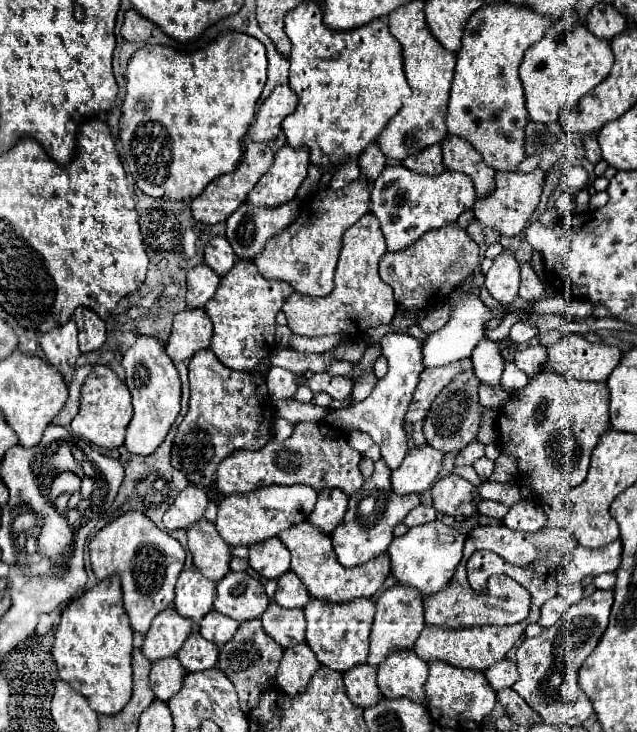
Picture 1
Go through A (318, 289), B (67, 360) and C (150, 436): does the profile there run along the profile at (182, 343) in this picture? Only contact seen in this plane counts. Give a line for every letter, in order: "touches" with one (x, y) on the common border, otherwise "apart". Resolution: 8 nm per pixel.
A: apart
B: apart
C: touches (168, 354)

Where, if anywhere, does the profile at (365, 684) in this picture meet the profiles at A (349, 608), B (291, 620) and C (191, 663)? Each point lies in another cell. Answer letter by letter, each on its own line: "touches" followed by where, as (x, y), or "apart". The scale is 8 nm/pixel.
A: touches (353, 666)
B: apart
C: apart

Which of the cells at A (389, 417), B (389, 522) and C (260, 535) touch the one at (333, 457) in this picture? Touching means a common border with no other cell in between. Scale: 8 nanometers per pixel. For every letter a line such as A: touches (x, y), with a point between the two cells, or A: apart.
A: touches (333, 426)
B: touches (358, 489)
C: touches (276, 484)

